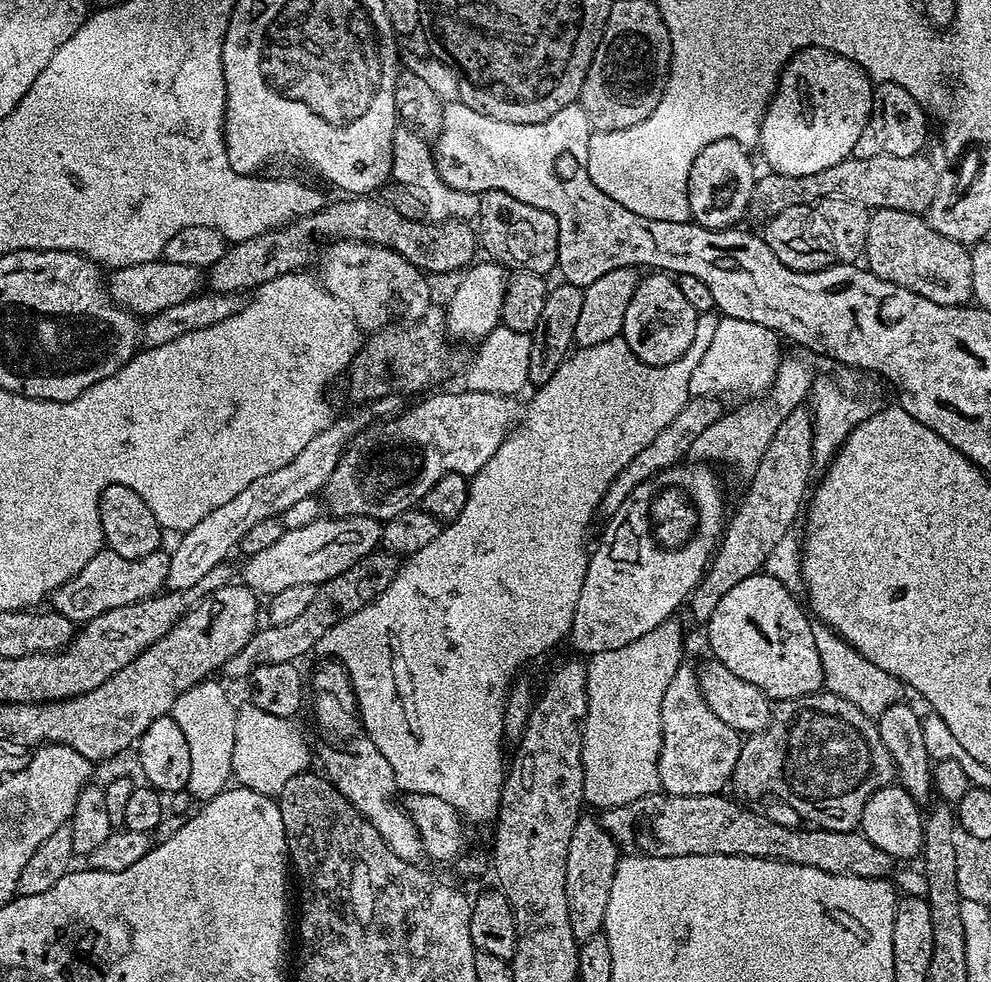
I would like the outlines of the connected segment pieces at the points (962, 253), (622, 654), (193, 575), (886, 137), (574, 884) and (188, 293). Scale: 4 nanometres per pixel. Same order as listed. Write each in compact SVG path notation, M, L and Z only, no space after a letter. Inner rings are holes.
M877 208L870 215L863 255L868 271L886 282L894 282L894 286L902 286L902 290L910 290L910 294L938 302L938 306L959 308L972 300L971 257L965 245L946 238L946 234L938 234L938 230L930 230L921 213Z
M679 619L664 620L657 628L650 630L638 642L638 646L606 650L591 657L586 667L586 694L588 709L584 719L584 737L582 738L582 770L584 771L584 799L589 805L597 804L597 809L617 808L631 800L637 800L660 788L658 778L658 754L662 750L662 694L670 686L676 667L685 659L684 628ZM616 675L628 683L628 688L600 688L600 684L612 684Z
M339 415L330 426L326 426L326 430L314 434L314 438L310 438L310 442L302 446L302 454L298 454L298 458L290 458L286 466L270 474L262 474L262 478L250 482L246 490L234 494L230 502L218 506L218 510L210 510L210 514L206 514L206 518L202 518L198 526L177 539L180 541L177 542L176 549L171 549L168 557L167 591L190 590L190 586L196 585L209 570L225 563L229 559L228 555L239 549L242 534L246 534L255 524L271 516L279 518L294 502L316 496L334 472L334 466L338 466L349 442L360 433L365 424L366 420L360 416Z
M877 83L872 89L872 109L866 122L866 130L854 142L852 156L855 158L874 158L893 156L906 158L925 151L924 142L928 138L928 120L924 105L920 104L906 90L897 84Z
M581 815L574 826L574 834L570 834L570 850L566 854L566 902L570 914L570 930L578 942L589 940L591 936L601 935L606 918L606 902L612 900L614 886L614 870L620 867L622 853L616 843L606 834L595 815Z
M163 258L141 260L127 264L124 268L113 268L106 276L106 287L113 302L137 318L147 318L166 310L169 306L178 306L178 302L186 302L201 291L200 284L202 288L201 269L194 266L178 266L178 262L166 262Z

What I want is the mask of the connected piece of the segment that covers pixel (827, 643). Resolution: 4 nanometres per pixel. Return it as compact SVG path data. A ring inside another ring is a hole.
M813 623L814 646L818 646L818 658L822 662L824 675L824 688L833 692L835 696L846 698L846 702L854 702L862 714L879 718L890 706L901 703L905 699L906 689L904 684L894 678L894 674L886 674L879 666L874 666L870 658L862 658L854 646L850 646L841 636L825 624Z

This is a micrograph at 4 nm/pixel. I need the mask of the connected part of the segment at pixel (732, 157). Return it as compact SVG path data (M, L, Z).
M719 139L710 142L696 158L687 179L687 201L690 202L691 219L706 229L735 227L745 219L758 179L748 150L736 139Z

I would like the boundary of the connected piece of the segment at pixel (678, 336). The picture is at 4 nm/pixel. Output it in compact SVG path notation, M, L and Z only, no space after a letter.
M656 270L645 276L648 277L637 283L630 306L626 306L622 339L639 360L657 368L682 358L682 354L692 347L698 313L690 302L686 302L671 275Z

